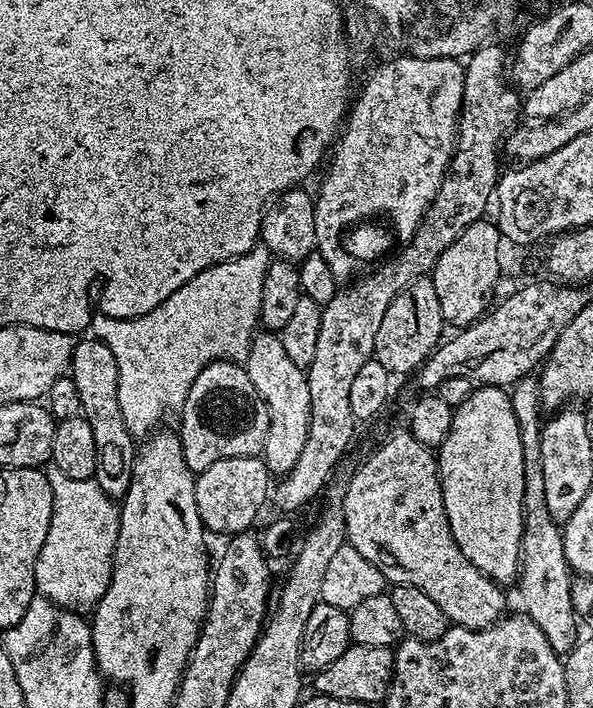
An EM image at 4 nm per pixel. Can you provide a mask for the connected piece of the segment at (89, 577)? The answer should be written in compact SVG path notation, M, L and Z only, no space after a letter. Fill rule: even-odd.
M54 466L47 469L46 475L52 491L52 517L50 518L50 530L46 530L46 542L42 542L42 550L34 566L36 591L67 611L88 614L104 597L112 581L112 555L118 542L120 510L114 503L113 497L105 494L98 487L95 479L71 480L66 478L66 474L62 474L62 470Z

